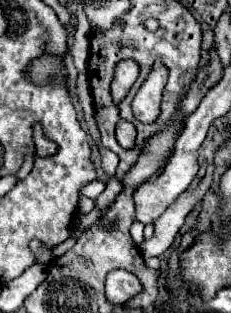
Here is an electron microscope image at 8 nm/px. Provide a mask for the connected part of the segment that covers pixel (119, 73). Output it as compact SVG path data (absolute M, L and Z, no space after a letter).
M120 61L120 65L116 65L116 73L112 81L112 99L116 105L128 95L136 77L138 77L138 65L134 61Z

